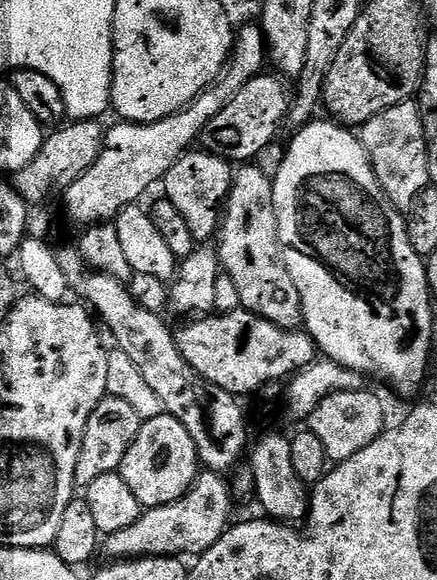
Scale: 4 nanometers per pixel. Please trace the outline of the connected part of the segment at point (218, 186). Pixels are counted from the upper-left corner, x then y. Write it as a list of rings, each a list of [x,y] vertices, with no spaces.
[[[189,149],[170,165],[162,180],[163,198],[186,220],[197,241],[208,241],[217,234],[222,222],[222,208],[232,192],[233,164],[203,149]]]

